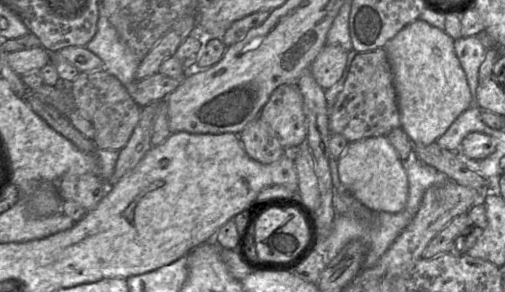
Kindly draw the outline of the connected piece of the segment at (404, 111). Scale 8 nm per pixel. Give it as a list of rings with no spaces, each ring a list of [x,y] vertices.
[[[417,19],[400,30],[384,47],[393,74],[401,128],[414,146],[426,146],[436,142],[463,112],[476,105],[466,74],[456,55],[454,41],[445,30]]]

